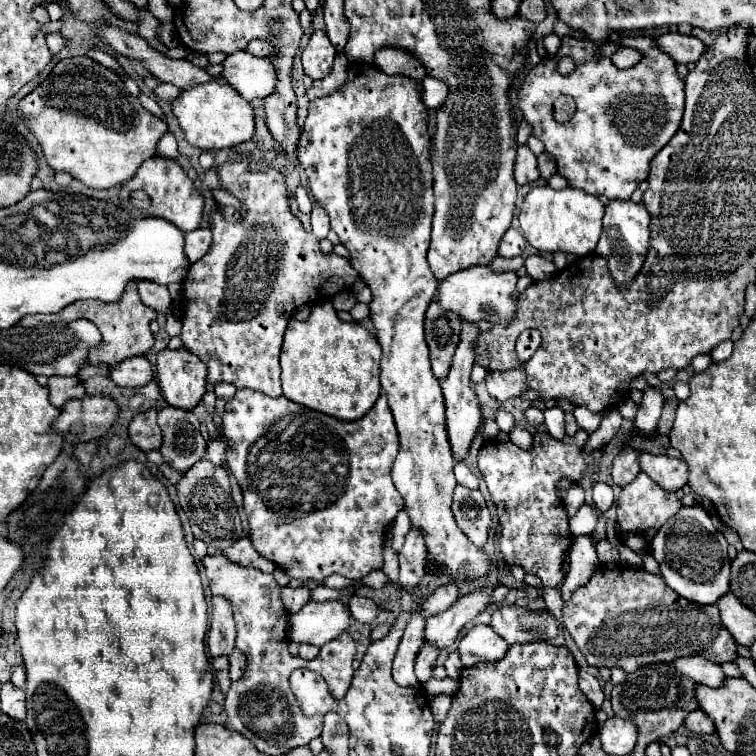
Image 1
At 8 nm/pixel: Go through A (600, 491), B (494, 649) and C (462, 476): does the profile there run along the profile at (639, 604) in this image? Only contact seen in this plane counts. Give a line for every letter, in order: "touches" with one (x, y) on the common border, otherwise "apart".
A: apart
B: apart
C: apart

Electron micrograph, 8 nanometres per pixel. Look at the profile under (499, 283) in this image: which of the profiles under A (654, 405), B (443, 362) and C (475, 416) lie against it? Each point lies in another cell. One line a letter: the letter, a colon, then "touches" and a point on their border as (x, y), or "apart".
A: apart
B: touches (448, 309)
C: touches (469, 320)

